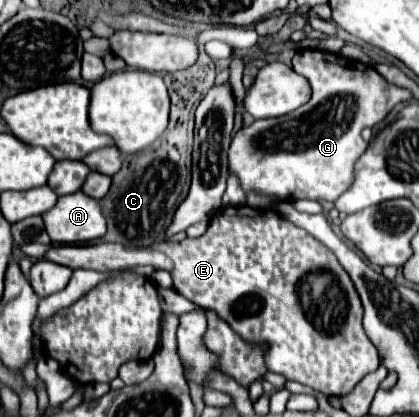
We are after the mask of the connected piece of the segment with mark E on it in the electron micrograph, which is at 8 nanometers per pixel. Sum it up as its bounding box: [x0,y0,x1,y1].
[45,204,379,396]

